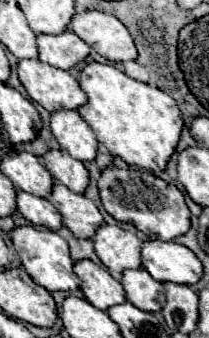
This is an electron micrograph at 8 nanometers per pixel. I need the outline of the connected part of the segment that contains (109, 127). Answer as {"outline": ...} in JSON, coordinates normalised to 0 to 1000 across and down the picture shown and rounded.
{"outline":[[[431,183],[402,195],[383,213],[383,254],[411,272],[421,302],[392,308],[373,331],[450,385],[469,420],[517,438],[517,450],[574,462],[622,491],[660,491],[718,509],[794,497],[880,373],[861,320],[823,284],[766,260],[727,260],[603,225],[536,189],[478,183]]]}

